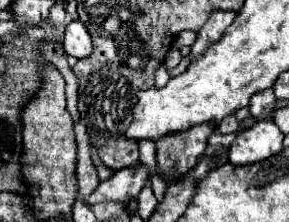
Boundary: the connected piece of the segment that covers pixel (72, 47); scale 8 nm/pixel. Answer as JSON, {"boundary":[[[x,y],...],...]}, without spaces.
{"boundary":[[[80,21],[68,23],[64,31],[64,49],[72,57],[88,57],[92,53],[92,39]]]}

